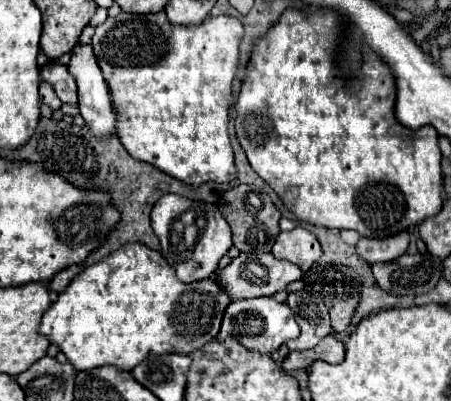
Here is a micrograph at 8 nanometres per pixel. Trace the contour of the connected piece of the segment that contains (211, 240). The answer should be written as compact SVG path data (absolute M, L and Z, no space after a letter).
M164 195L152 209L152 229L160 239L162 257L174 267L184 283L202 281L214 275L220 259L232 247L232 233L216 205L192 201L182 195Z

